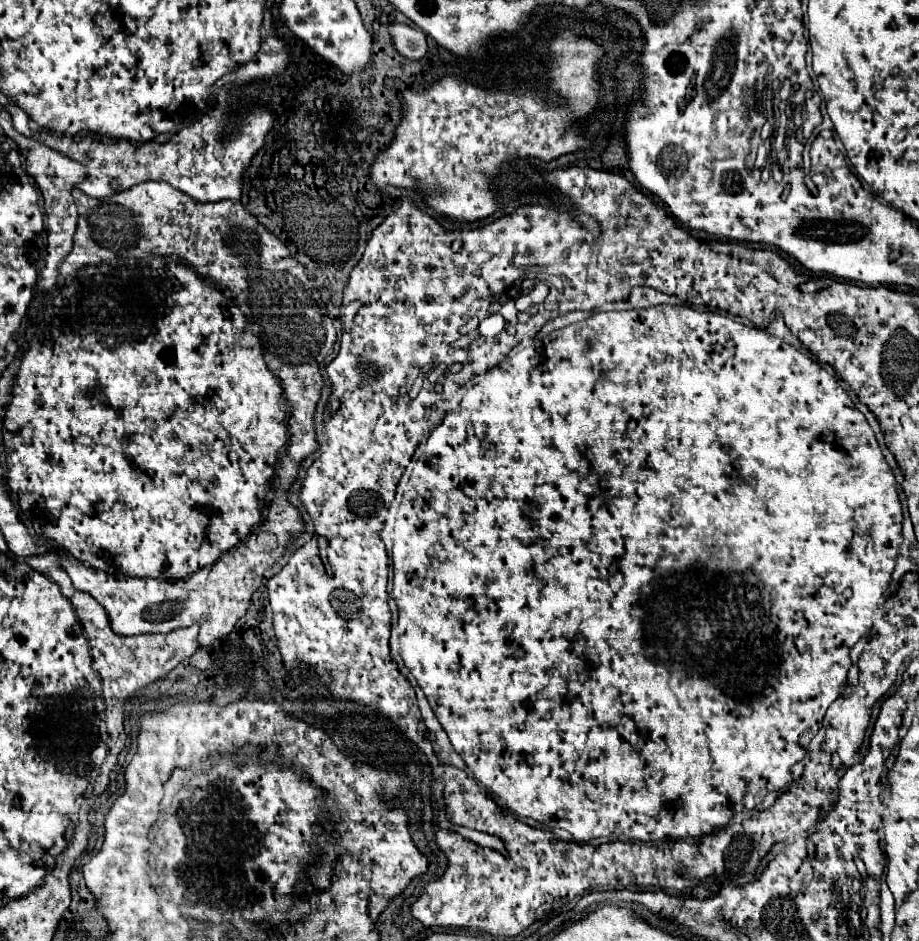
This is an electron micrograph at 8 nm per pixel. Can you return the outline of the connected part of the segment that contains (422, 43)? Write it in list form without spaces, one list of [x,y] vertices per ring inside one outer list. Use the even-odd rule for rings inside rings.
[[[393,24],[389,32],[397,52],[403,54],[405,58],[421,60],[427,54],[427,36],[418,29],[411,28],[407,24]]]

